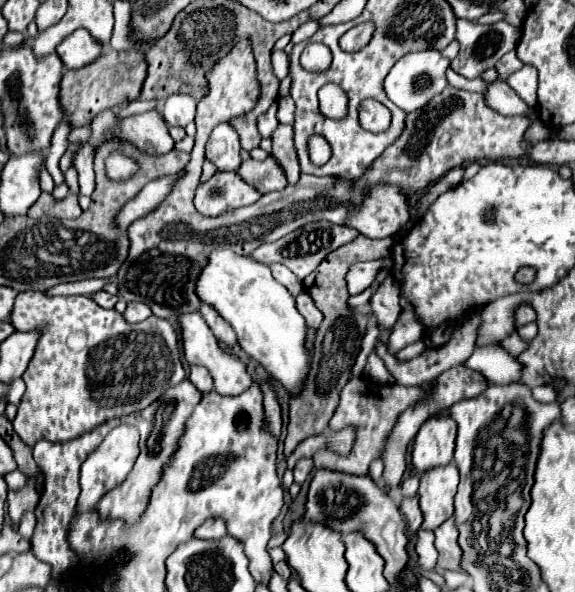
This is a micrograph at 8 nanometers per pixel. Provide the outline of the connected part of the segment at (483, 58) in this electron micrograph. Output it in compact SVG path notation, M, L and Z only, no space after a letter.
M458 19L456 21L456 39L460 41L460 51L456 55L456 59L452 61L452 69L460 75L464 75L466 79L476 79L480 77L484 71L496 67L496 61L500 61L500 57L504 53L508 53L510 49L514 49L518 45L520 39L520 29L508 23L494 23L494 25L480 25L476 21L466 21L466 19Z

